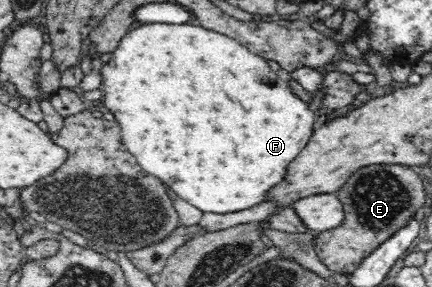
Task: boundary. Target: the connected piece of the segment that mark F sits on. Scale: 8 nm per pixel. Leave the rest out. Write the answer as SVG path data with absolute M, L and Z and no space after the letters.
M167 23L143 24L131 30L123 37L119 47L111 55L111 59L101 69L101 84L105 106L119 121L122 140L128 152L137 159L143 171L159 177L163 183L197 209L207 213L233 213L243 211L262 201L273 185L277 185L283 177L287 177L287 167L298 157L299 152L310 142L315 131L315 113L305 103L294 95L288 82L283 81L267 64L262 56L253 54L249 48L240 45L237 41L226 37L215 30L204 29L200 25L189 23L174 25Z

